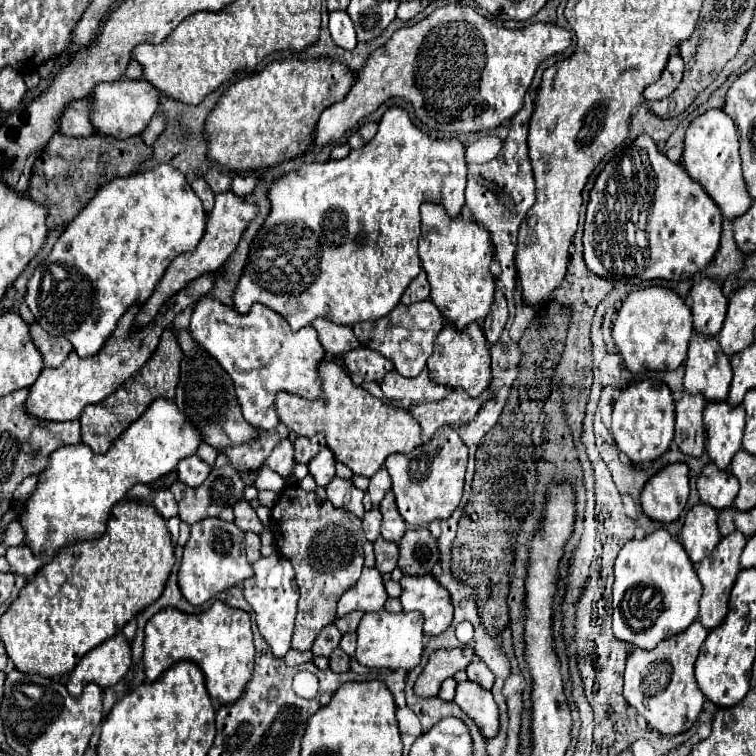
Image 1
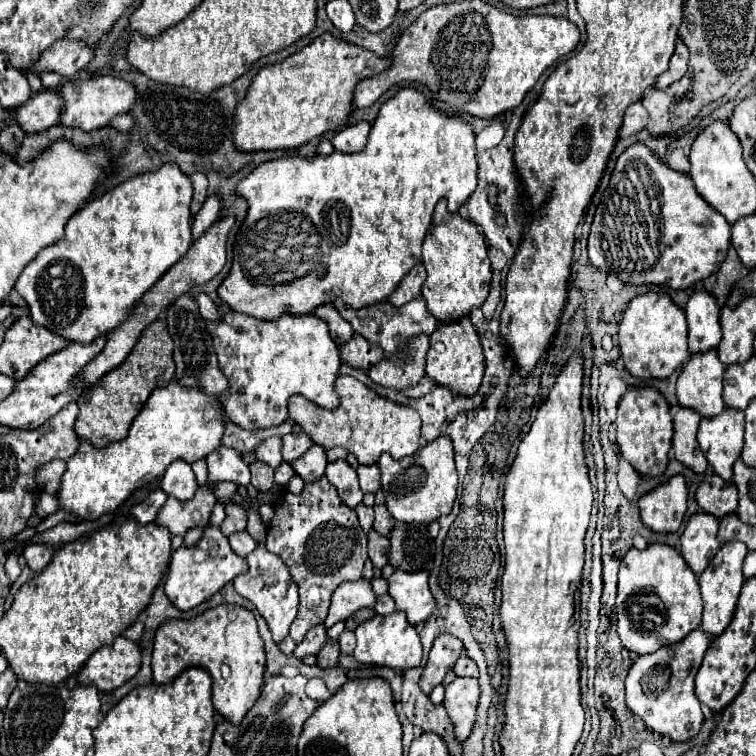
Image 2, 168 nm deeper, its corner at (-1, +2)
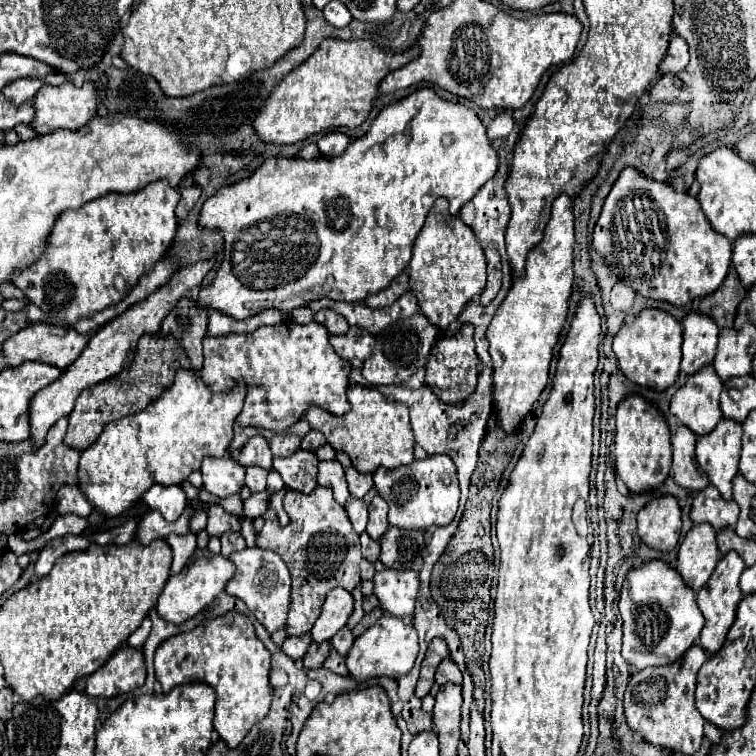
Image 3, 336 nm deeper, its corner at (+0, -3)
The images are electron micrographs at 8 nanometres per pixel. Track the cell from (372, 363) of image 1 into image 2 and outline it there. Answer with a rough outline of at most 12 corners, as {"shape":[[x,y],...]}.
{"shape":[[359,333],[341,345],[347,365],[367,371],[385,357]]}

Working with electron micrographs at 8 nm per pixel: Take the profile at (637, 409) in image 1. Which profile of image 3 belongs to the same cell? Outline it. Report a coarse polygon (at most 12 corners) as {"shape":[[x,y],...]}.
{"shape":[[642,396],[618,404],[614,468],[630,492],[658,488],[670,430]]}

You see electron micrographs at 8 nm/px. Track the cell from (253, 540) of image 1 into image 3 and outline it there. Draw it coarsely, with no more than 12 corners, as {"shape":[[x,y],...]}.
{"shape":[[226,532],[220,536],[222,554],[246,548],[240,532]]}

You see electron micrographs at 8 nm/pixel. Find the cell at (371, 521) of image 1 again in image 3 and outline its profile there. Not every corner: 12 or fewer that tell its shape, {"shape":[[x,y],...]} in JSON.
{"shape":[[348,498],[344,508],[358,534],[368,524],[366,504]]}

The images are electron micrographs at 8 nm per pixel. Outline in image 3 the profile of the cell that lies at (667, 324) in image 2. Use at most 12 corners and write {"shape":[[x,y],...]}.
{"shape":[[644,308],[614,336],[624,376],[666,390],[682,360],[682,326]]}

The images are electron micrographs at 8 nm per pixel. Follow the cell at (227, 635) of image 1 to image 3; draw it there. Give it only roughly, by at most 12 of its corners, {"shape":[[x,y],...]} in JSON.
{"shape":[[242,612],[158,646],[162,692],[216,690],[236,748],[270,710],[270,652]]}

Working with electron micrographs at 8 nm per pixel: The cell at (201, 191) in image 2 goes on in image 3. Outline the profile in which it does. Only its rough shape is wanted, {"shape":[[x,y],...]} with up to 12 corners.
{"shape":[[198,184],[180,188],[176,216],[184,220],[200,198]]}

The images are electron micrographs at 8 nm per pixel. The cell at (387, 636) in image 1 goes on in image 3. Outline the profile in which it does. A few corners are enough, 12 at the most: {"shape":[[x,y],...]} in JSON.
{"shape":[[386,614],[346,656],[358,682],[398,678],[418,656],[414,626]]}

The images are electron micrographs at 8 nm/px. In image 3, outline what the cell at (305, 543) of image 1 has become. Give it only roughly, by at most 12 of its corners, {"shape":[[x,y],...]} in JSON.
{"shape":[[290,490],[256,544],[292,576],[288,636],[360,582],[360,540],[330,490]]}

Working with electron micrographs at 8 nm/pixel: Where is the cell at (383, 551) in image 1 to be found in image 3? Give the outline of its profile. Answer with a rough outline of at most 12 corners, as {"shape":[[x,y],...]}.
{"shape":[[366,532],[360,534],[362,556],[376,562],[380,544]]}

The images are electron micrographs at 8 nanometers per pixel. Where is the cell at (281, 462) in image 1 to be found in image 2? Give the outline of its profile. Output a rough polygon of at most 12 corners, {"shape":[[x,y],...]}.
{"shape":[[269,437],[255,447],[257,461],[279,467],[281,437]]}

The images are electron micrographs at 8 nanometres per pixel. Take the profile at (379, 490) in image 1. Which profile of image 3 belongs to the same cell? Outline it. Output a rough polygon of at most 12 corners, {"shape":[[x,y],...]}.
{"shape":[[346,468],[350,494],[364,498],[374,486],[372,474]]}

